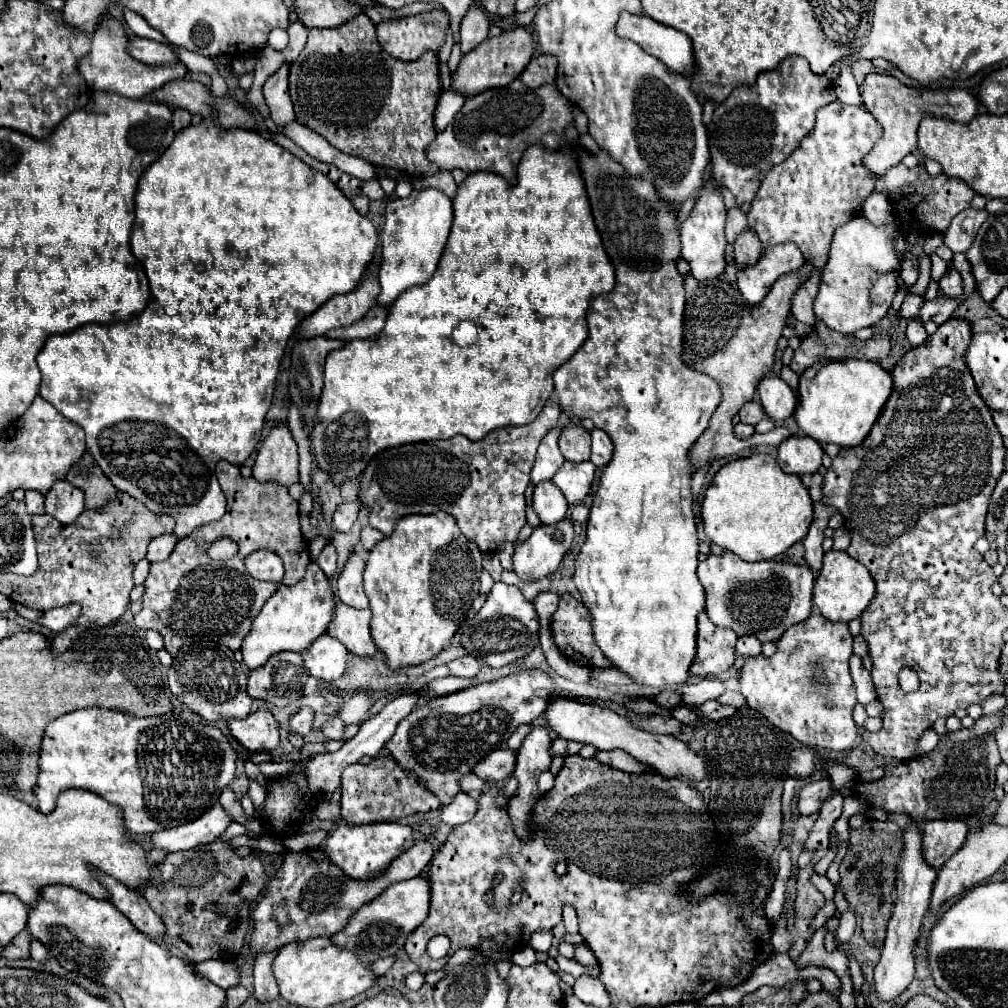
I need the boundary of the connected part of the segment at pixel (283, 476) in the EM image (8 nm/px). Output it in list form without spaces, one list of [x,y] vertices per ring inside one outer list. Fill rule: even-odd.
[[[285,422],[277,424],[263,440],[255,458],[253,476],[261,482],[273,480],[283,486],[291,486],[299,480],[297,442]]]

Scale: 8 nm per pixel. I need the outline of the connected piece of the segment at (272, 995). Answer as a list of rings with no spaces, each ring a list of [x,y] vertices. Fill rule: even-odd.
[[[261,956],[261,960],[255,960],[255,992],[253,992],[253,996],[261,1004],[275,1002],[279,998],[279,988],[271,974],[271,962],[273,962],[273,956]]]

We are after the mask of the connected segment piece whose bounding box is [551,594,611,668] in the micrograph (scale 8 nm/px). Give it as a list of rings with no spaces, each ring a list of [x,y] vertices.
[[[563,594],[551,622],[557,648],[577,664],[587,668],[609,668],[609,660],[593,644],[589,610],[571,594]]]

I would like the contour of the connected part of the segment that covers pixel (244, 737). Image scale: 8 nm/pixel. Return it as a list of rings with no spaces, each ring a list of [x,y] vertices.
[[[259,708],[245,718],[229,720],[229,730],[251,752],[275,750],[279,746],[279,726],[267,708]]]

